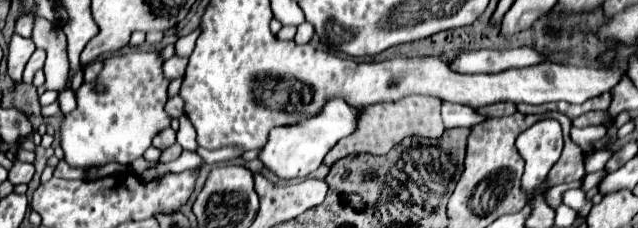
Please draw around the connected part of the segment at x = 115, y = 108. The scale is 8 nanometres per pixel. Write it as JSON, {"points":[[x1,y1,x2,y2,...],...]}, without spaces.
{"points":[[157,53,111,55,101,75,77,89,79,109,65,115,61,125,61,147,71,167,89,169,111,161,131,165,151,147,151,139,169,127,171,117,163,109,169,81,161,73,161,63]]}

